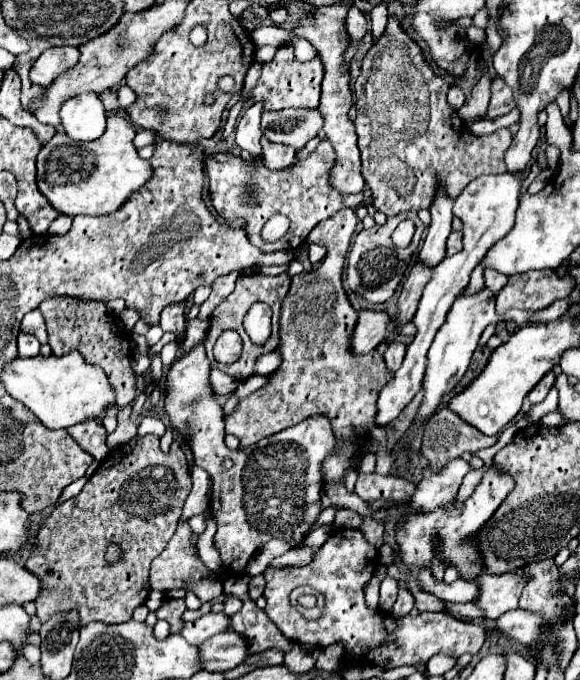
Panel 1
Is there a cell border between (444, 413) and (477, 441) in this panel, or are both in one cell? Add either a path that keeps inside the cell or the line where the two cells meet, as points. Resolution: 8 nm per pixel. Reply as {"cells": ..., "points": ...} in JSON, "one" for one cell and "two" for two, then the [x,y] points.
{"cells":"one","points":[[461,427]]}

